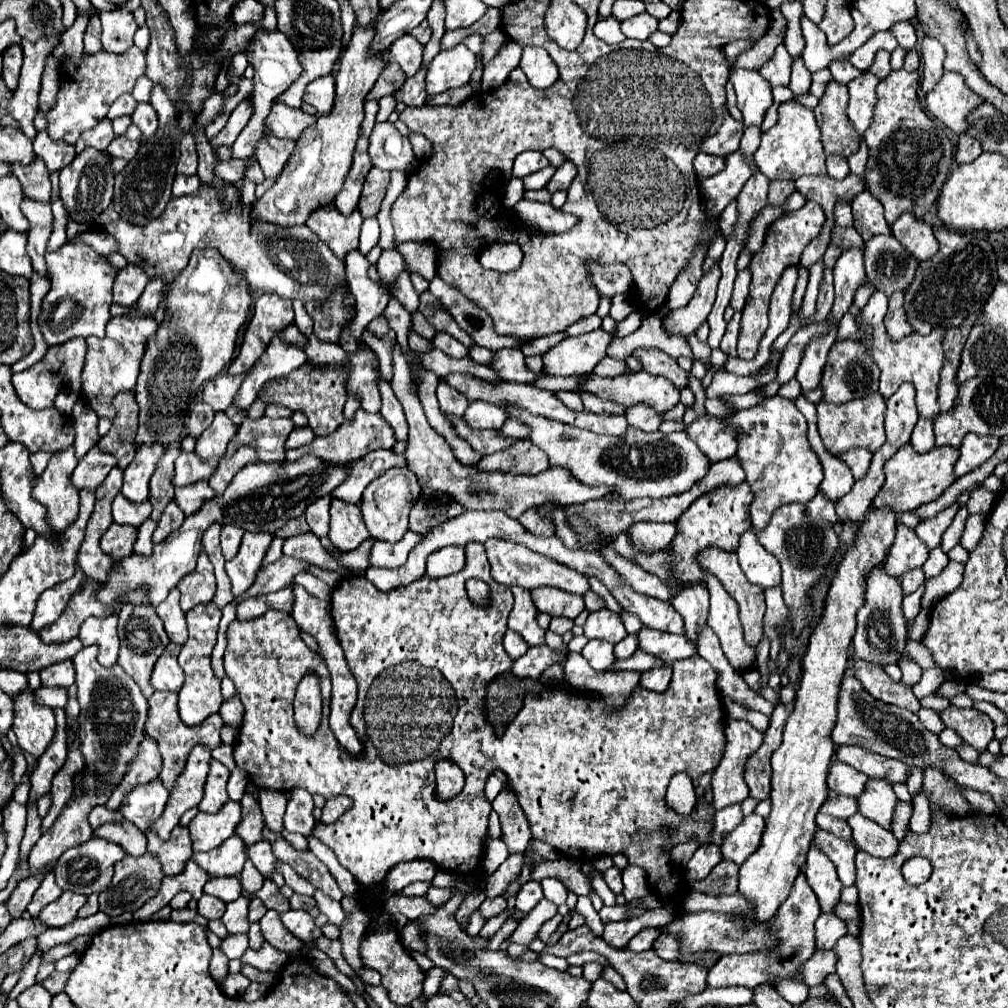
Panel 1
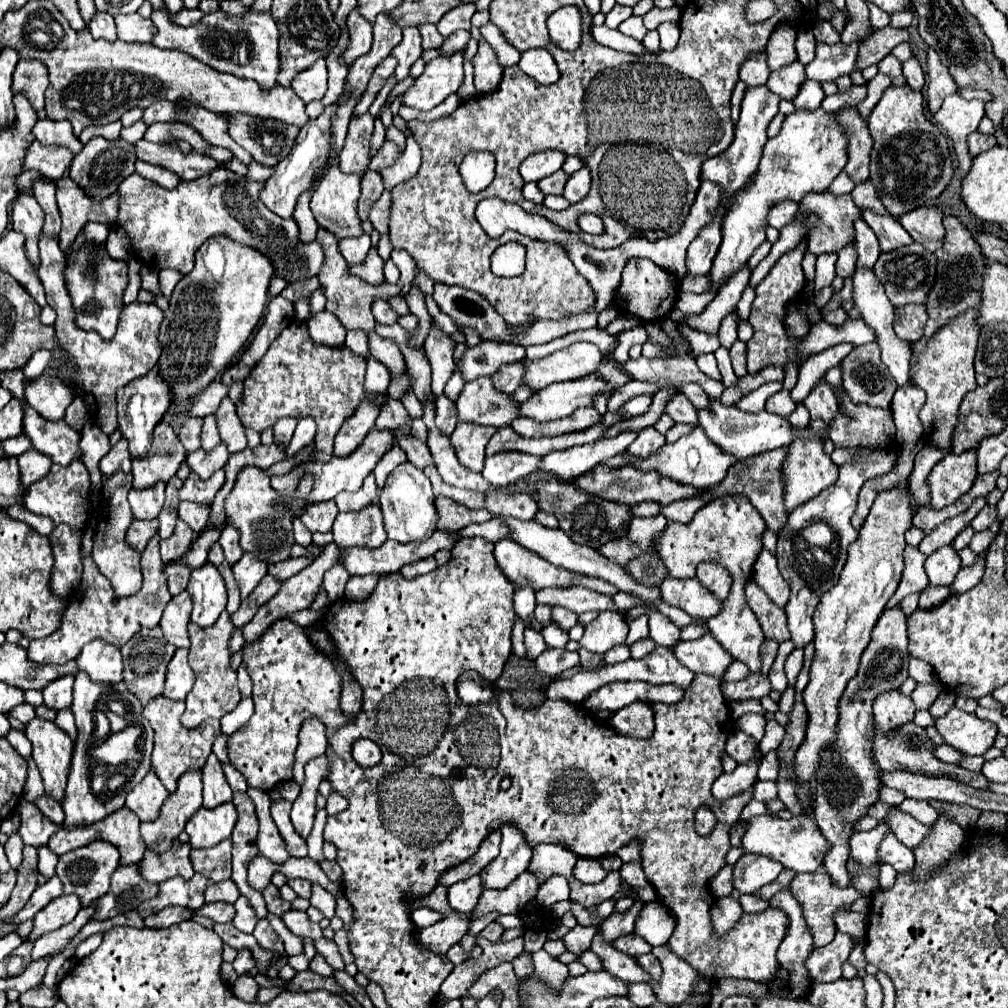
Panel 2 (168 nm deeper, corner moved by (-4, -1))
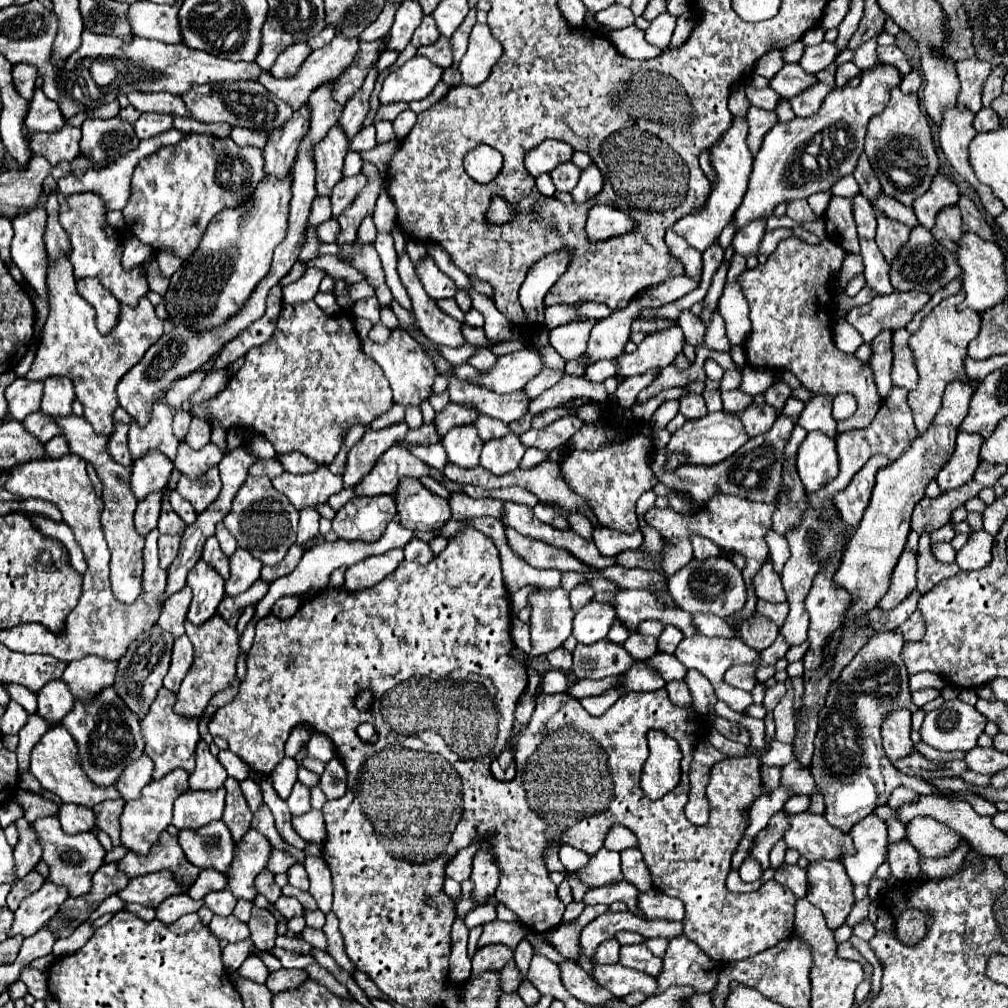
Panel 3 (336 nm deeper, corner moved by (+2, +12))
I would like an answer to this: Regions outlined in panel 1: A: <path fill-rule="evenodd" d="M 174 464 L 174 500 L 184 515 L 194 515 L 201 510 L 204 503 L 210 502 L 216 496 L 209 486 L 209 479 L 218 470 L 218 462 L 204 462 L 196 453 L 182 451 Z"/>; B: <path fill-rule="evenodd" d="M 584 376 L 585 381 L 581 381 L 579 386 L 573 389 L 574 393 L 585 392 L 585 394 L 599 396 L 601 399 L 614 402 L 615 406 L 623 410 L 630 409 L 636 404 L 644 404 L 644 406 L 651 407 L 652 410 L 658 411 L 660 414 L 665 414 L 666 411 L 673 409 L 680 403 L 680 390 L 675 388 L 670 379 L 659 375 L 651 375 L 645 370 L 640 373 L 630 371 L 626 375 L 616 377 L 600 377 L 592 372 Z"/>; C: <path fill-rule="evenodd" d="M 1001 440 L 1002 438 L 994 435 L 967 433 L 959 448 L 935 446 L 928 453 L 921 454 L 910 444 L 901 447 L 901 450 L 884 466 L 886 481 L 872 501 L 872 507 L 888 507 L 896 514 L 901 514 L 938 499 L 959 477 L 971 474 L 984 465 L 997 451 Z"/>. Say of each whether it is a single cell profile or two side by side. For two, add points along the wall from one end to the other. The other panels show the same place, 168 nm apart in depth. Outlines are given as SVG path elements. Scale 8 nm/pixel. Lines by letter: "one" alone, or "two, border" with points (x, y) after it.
A: two, border (208, 482), (197, 481), (192, 485), (174, 488)
B: one
C: two, border (959, 448), (959, 456), (953, 468), (954, 475), (957, 478)

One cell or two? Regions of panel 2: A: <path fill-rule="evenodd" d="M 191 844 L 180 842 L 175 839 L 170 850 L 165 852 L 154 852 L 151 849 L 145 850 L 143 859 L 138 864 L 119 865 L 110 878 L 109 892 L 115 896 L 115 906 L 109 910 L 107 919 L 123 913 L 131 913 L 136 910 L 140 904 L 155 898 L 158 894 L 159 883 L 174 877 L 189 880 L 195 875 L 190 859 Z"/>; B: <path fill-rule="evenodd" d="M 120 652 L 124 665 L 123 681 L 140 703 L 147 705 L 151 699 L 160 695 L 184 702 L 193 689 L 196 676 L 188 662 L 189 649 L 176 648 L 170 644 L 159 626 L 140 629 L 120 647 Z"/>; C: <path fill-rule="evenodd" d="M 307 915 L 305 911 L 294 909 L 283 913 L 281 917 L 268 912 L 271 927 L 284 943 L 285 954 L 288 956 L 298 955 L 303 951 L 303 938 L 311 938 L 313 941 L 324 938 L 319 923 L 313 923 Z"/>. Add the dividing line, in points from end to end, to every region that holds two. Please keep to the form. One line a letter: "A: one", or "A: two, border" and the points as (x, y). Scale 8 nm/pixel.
A: two, border (138, 863), (139, 873), (148, 881), (155, 882), (158, 885)
B: two, border (176, 648), (166, 666), (162, 694)
C: two, border (281, 917), (280, 919), (283, 923), (301, 939)

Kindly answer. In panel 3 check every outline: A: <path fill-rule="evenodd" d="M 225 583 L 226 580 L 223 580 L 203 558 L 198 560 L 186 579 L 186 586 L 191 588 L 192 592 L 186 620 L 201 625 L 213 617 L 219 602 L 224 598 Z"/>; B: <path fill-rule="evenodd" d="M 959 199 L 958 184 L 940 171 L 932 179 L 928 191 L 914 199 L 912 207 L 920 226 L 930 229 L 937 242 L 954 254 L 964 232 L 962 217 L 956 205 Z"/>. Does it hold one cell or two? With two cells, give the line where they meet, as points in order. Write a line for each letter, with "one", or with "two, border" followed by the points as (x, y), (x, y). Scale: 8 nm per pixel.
A: one
B: two, border (955, 205), (945, 206), (935, 216), (934, 225), (930, 230)

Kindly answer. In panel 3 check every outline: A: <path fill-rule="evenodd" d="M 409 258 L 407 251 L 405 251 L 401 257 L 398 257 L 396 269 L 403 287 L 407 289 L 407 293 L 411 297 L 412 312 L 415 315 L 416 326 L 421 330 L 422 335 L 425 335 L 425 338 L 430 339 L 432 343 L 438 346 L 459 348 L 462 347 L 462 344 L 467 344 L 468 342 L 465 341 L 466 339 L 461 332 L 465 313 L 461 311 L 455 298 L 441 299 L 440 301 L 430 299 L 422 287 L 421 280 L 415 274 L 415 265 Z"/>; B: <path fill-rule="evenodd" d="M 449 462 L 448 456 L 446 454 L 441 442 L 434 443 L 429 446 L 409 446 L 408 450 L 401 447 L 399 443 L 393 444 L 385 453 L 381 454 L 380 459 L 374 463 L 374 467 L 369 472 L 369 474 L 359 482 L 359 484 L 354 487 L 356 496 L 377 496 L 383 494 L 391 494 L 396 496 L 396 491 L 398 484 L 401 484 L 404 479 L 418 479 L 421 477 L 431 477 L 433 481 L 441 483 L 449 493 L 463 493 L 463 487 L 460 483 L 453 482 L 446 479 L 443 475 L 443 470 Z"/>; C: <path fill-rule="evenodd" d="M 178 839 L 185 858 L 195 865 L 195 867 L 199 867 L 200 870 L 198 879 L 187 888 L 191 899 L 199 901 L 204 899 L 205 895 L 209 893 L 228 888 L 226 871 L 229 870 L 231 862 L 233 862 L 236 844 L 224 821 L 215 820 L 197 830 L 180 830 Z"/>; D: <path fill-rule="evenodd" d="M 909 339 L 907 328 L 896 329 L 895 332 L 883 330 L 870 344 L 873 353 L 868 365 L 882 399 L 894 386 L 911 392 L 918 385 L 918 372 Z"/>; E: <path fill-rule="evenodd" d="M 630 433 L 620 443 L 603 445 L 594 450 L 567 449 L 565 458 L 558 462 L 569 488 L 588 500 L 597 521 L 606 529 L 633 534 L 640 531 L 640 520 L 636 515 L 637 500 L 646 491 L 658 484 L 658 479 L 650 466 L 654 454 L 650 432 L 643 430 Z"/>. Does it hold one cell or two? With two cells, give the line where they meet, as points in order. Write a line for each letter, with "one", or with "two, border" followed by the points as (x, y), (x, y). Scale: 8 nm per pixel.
A: two, border (436, 301), (436, 304), (441, 309), (462, 322)
B: two, border (407, 450), (424, 461), (441, 472)
C: two, border (200, 870), (209, 867), (225, 874)
D: two, border (892, 332), (890, 378), (894, 385)
E: one

